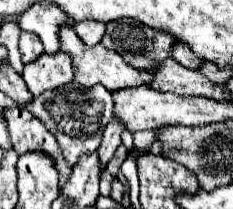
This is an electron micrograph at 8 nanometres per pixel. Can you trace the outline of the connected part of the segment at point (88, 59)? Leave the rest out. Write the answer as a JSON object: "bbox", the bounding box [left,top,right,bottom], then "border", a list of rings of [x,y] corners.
{"bbox":[60,26,154,92],"border":[[[64,26],[60,30],[60,42],[62,42],[62,50],[68,52],[72,56],[72,60],[74,60],[74,70],[76,70],[76,78],[74,80],[80,86],[84,86],[84,88],[92,88],[96,84],[102,84],[104,88],[108,88],[110,92],[114,92],[114,90],[120,90],[120,88],[132,88],[132,86],[152,84],[152,80],[154,80],[148,72],[138,72],[136,68],[132,68],[130,64],[126,64],[118,52],[114,52],[110,48],[104,48],[102,44],[98,44],[94,48],[82,44],[82,40],[78,38],[78,34],[72,28],[68,28],[68,26]]]}

